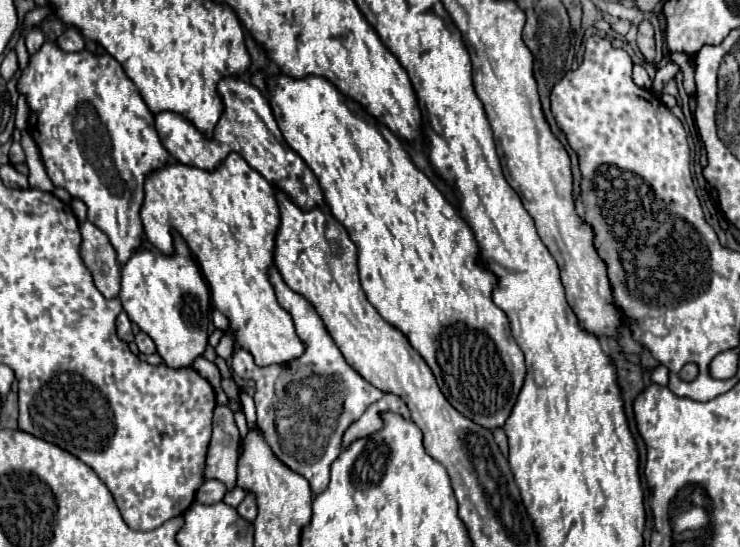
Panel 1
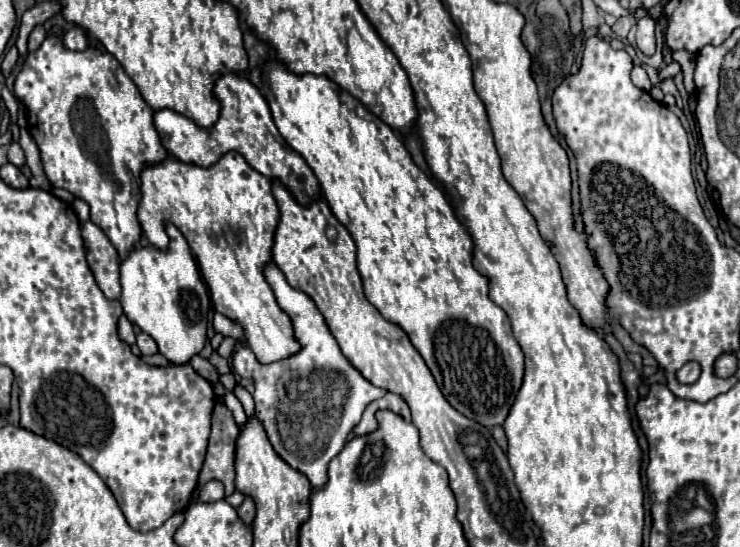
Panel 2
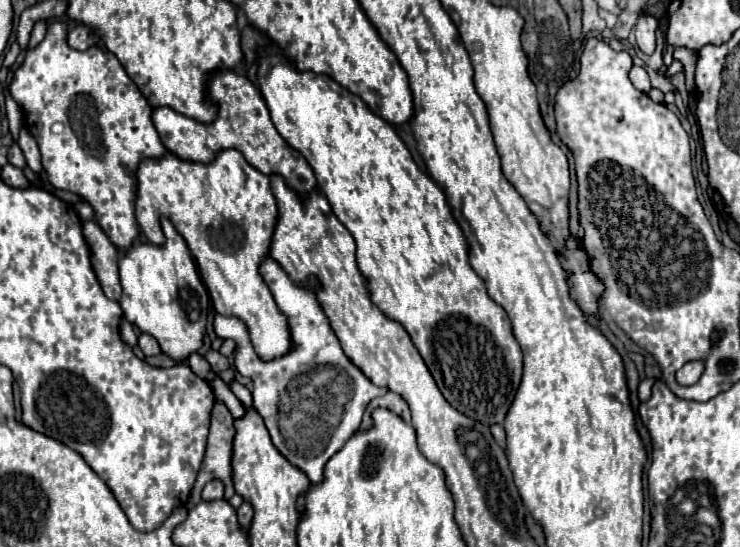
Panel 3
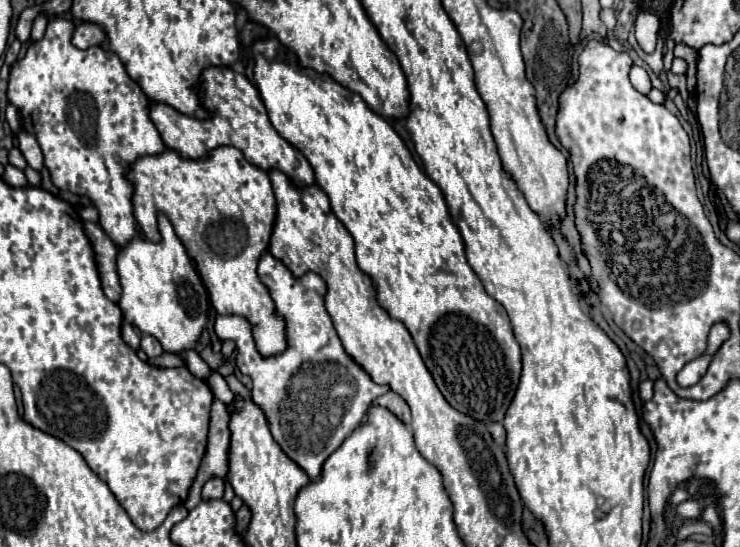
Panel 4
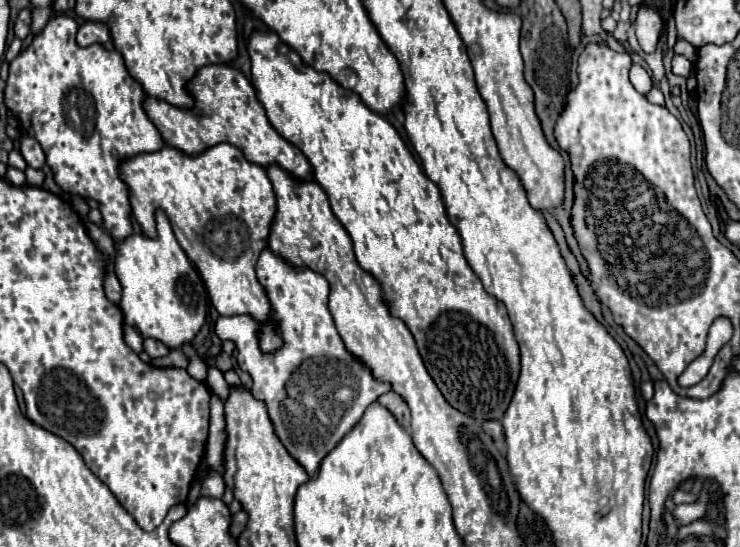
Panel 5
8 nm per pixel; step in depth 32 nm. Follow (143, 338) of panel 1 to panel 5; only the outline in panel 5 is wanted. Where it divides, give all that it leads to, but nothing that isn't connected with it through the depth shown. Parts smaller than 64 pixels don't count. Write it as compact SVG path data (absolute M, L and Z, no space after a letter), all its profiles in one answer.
M154 338L144 340L144 350L150 354L150 358L162 358L162 356L166 356L170 352L170 348L166 344L162 344L162 342L154 340Z

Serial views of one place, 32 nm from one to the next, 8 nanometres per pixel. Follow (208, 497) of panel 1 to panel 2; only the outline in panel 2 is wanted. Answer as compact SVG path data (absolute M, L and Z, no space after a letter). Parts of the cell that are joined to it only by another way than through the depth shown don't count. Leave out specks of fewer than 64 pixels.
M210 480L202 490L200 490L200 500L202 502L216 502L224 498L224 486L220 480Z

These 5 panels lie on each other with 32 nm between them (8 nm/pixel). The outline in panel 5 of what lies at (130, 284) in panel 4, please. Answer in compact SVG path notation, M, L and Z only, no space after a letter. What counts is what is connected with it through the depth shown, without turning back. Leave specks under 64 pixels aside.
M156 210L156 238L138 232L124 240L114 240L114 248L114 274L122 284L120 310L124 322L140 330L144 338L162 340L168 348L190 342L206 320L208 294L194 264L178 244L166 214Z

